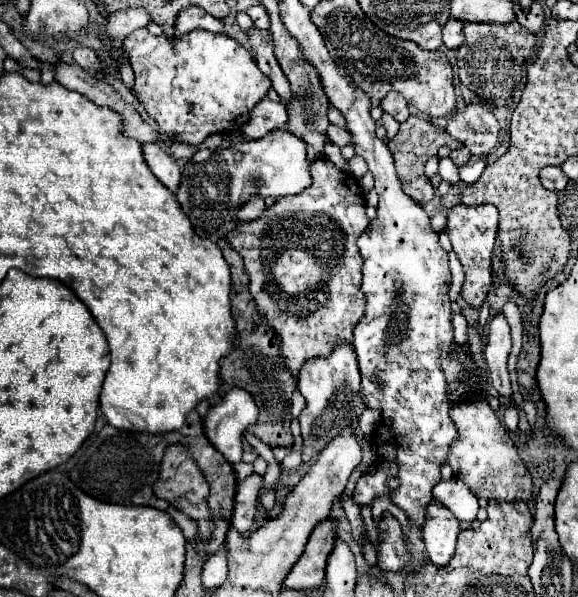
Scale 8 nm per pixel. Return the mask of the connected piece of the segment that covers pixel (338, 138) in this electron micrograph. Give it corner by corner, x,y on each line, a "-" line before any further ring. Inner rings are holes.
330,124
330,128
328,128
328,136
330,136
330,140
332,140
334,144
338,144
340,148
344,148
344,146
352,144
350,132
348,132
348,130
344,130
344,128
338,128
338,126
334,126
334,124

